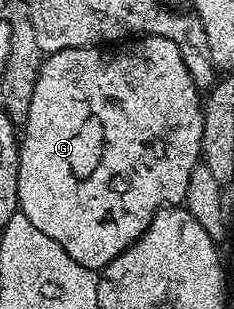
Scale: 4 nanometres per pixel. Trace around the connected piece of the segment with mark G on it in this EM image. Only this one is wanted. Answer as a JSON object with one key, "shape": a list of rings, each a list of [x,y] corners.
{"shape":[[[144,35],[132,38],[130,41],[120,42],[104,49],[98,47],[82,47],[81,49],[61,49],[57,53],[47,55],[40,62],[37,85],[33,85],[33,101],[25,108],[27,124],[21,127],[21,142],[19,145],[19,176],[17,177],[17,193],[19,194],[19,211],[33,221],[45,237],[53,237],[77,265],[88,267],[99,273],[113,261],[129,245],[133,245],[153,221],[155,214],[162,207],[170,207],[186,200],[189,189],[189,179],[195,167],[200,166],[203,150],[201,137],[203,136],[203,104],[201,92],[195,86],[193,77],[189,77],[189,69],[185,69],[185,61],[181,57],[181,49],[173,45],[165,37]]]}

